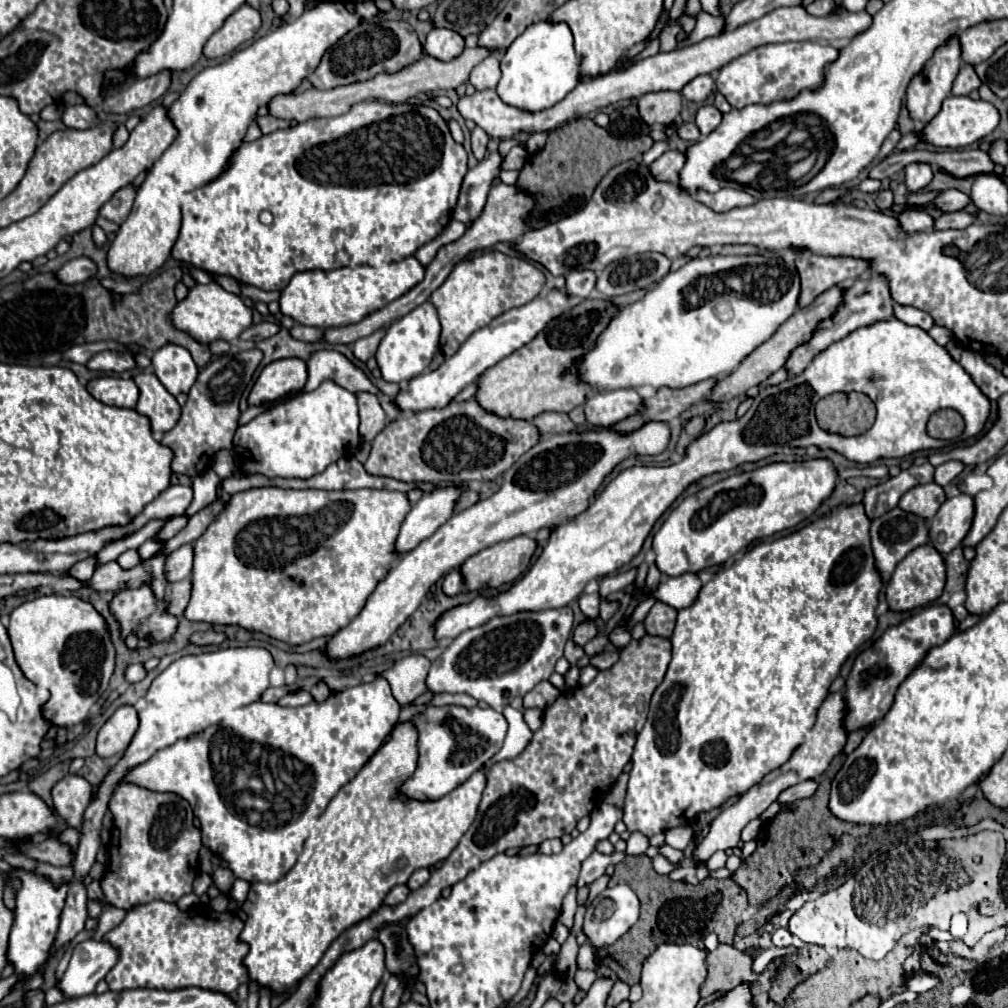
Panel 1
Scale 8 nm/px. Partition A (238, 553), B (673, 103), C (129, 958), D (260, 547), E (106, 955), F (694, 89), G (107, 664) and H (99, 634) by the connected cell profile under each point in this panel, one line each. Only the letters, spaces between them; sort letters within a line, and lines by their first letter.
A D
B
C
E
F
G H

